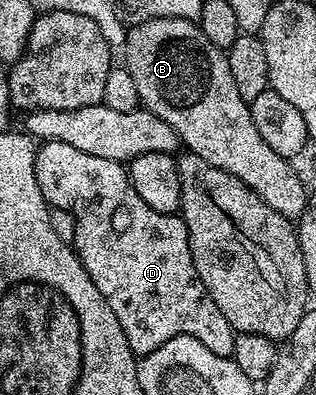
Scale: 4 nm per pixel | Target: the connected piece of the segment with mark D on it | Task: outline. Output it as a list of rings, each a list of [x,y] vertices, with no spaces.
[[[61,140],[44,142],[36,149],[35,171],[48,206],[73,216],[73,249],[93,284],[97,284],[97,292],[105,296],[105,304],[113,308],[113,316],[117,316],[117,324],[121,324],[121,332],[125,332],[125,340],[129,340],[129,348],[135,355],[153,352],[161,348],[165,340],[184,334],[201,340],[201,344],[217,352],[217,356],[231,357],[236,332],[198,278],[193,252],[189,252],[189,232],[179,214],[162,214],[149,208],[149,204],[137,196],[137,188],[133,188],[124,163],[81,152],[73,148],[73,144],[63,144]]]

